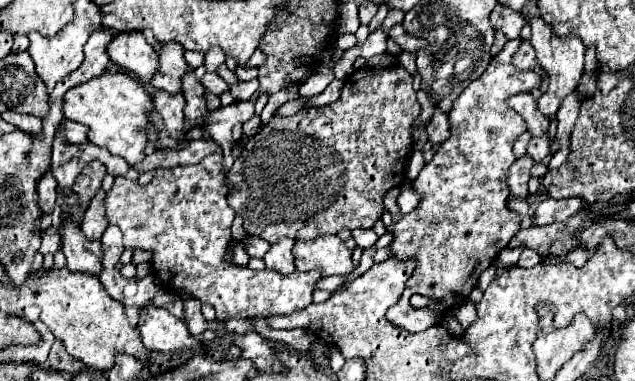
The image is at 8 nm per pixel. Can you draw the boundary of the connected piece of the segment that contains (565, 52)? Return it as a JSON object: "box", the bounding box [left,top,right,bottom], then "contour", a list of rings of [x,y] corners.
{"box":[527,16,587,118],"contour":[[[529,16],[527,22],[531,24],[531,30],[533,30],[531,44],[535,48],[537,62],[547,72],[547,78],[549,78],[549,88],[545,94],[539,96],[537,102],[539,102],[539,110],[547,118],[551,118],[559,110],[561,100],[577,88],[577,82],[581,80],[581,74],[583,74],[583,56],[587,48],[585,44],[581,44],[581,40],[577,40],[577,36],[565,36],[565,40],[561,40],[561,36],[553,36],[553,28],[549,28],[549,24],[545,24],[539,16]]]}

